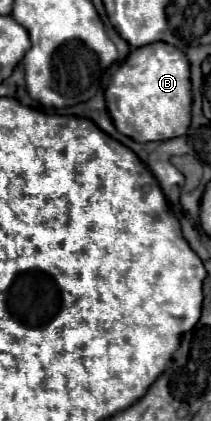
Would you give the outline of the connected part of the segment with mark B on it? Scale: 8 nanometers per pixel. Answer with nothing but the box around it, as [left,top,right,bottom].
[106,43,192,143]

